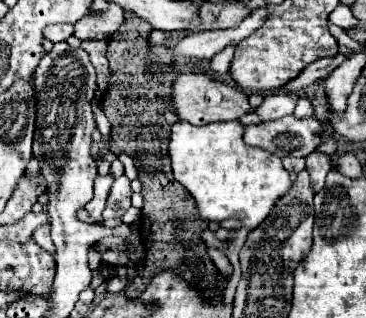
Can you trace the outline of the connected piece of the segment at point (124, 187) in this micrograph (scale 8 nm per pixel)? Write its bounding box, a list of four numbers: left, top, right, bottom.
[104,176,132,220]

